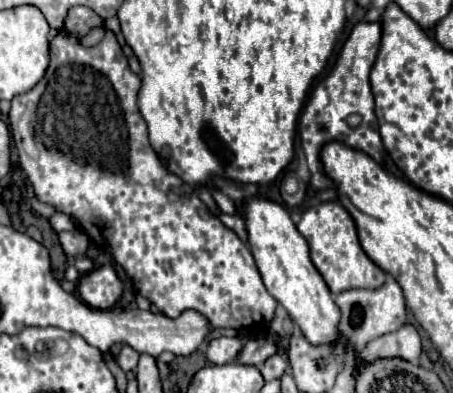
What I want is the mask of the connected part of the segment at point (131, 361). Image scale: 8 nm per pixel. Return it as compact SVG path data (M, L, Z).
M125 345L123 349L121 349L121 353L117 355L117 363L119 363L119 367L127 373L127 371L133 371L135 367L137 367L137 359L139 359L139 353L133 349L133 347L129 347L129 345Z

